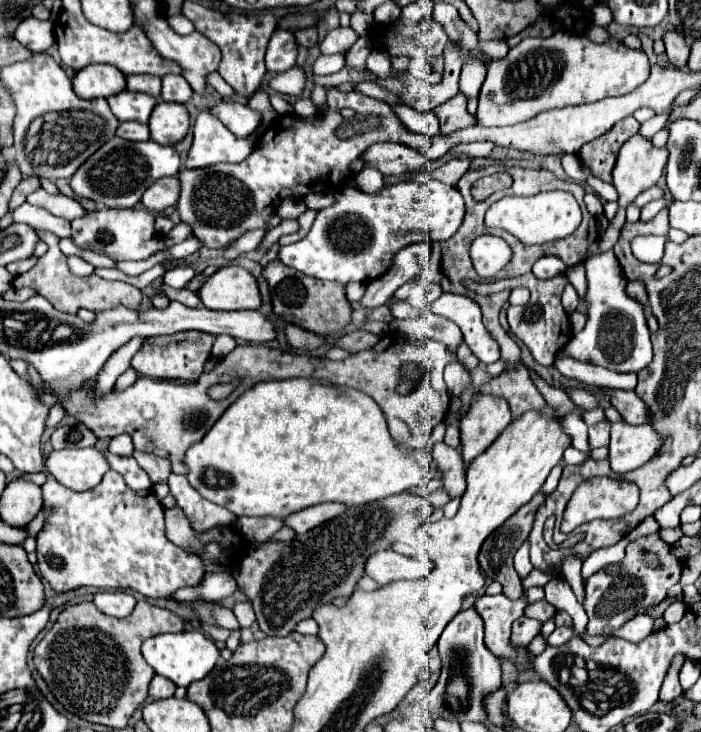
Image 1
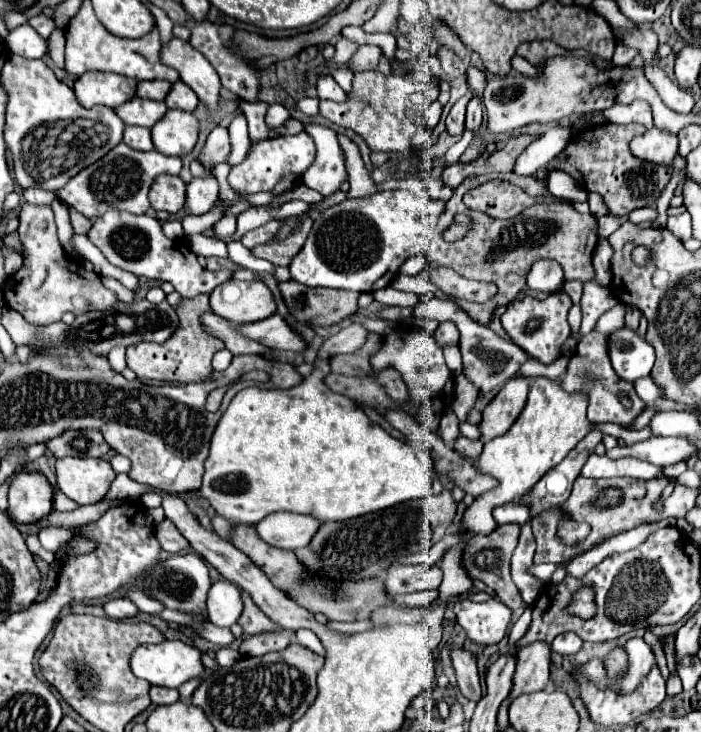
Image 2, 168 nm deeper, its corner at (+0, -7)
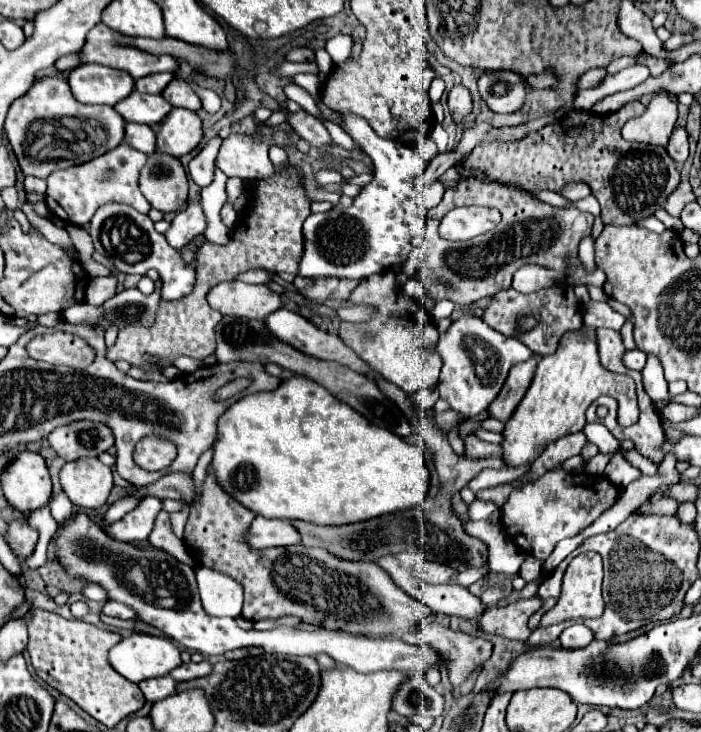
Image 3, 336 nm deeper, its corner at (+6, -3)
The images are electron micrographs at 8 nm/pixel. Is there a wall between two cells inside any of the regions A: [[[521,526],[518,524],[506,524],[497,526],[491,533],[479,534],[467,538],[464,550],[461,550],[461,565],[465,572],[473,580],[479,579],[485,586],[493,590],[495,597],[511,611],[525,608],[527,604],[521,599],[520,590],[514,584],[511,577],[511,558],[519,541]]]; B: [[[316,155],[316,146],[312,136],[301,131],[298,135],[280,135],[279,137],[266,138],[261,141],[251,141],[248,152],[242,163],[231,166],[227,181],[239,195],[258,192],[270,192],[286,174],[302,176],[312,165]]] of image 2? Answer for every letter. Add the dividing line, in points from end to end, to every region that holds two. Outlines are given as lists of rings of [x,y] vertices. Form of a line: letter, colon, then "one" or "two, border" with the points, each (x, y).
A: one
B: one

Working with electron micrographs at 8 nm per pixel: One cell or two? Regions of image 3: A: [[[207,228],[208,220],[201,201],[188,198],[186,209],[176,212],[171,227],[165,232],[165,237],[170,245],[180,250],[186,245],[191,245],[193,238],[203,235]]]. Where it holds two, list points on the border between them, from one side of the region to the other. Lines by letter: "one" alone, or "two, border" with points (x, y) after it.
A: one

